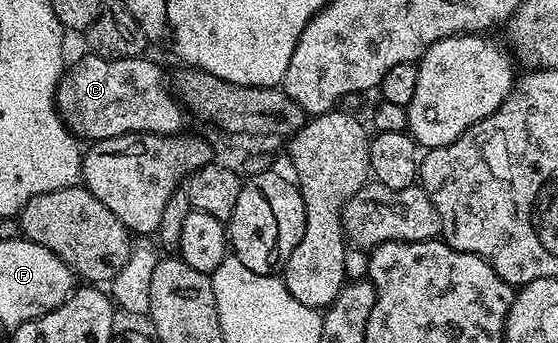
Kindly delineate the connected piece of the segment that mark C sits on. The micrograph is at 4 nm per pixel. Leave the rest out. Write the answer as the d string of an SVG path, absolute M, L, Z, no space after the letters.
M85 55L85 58L82 61L77 61L73 66L66 68L64 70L61 81L57 84L57 112L61 114L62 121L65 122L66 125L69 126L70 130L78 138L86 139L85 137L89 137L88 140L90 142L102 141L103 139L111 139L112 137L118 137L119 135L123 135L124 133L159 133L162 135L177 135L182 132L181 129L185 125L185 117L187 118L186 110L183 108L180 101L177 100L170 82L167 80L167 73L165 77L165 73L160 69L159 66L156 65L153 61L148 61L148 56L142 55L140 57L128 57L127 59L111 59L108 61L107 59L103 59L102 57L98 57L96 55Z

